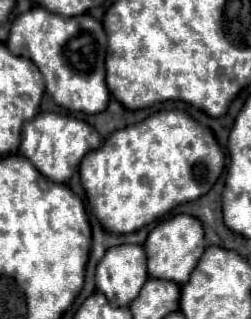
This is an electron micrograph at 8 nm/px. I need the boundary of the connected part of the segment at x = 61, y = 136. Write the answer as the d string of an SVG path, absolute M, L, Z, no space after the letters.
M38 113L34 119L30 119L22 129L22 143L20 143L20 155L32 161L32 165L46 175L48 179L56 183L68 183L72 173L78 169L82 157L98 149L102 145L102 139L94 127L90 127L86 121L80 121L72 115L62 113Z

